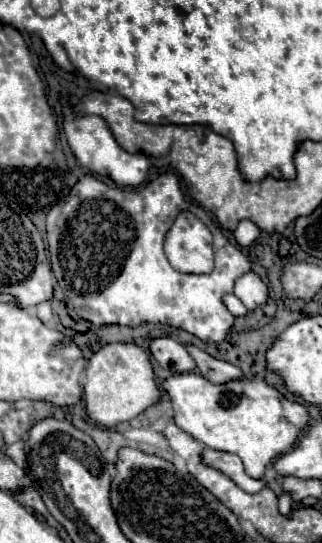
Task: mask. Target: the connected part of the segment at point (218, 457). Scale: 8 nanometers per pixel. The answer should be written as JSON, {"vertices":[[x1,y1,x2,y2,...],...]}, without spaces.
{"vertices":[[204,447,204,449,202,449,202,463,204,463,206,467,212,467,212,469,228,475,240,489,244,489,244,491,248,491,248,493,256,493,256,491,260,491,262,487,266,487,262,479,252,479,252,477,246,475,244,465,242,465,242,461,240,461,238,455]]}

